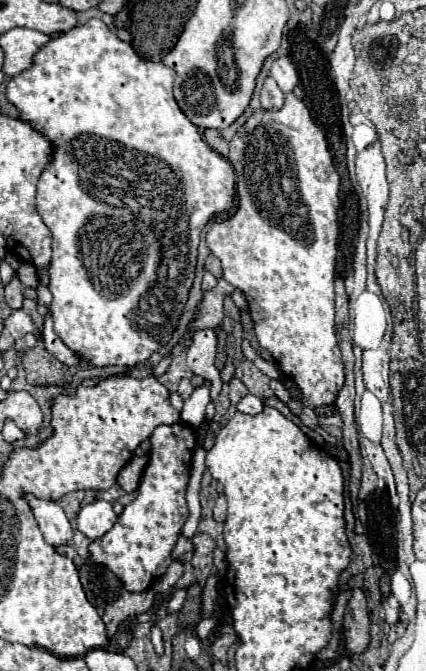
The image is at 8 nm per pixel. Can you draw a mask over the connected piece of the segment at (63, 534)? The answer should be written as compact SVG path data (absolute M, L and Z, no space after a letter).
M27 495L35 519L39 523L39 529L45 537L45 541L53 547L61 547L61 545L73 545L73 529L71 523L65 515L65 511L61 511L61 507L57 503L51 501L39 501L33 495Z

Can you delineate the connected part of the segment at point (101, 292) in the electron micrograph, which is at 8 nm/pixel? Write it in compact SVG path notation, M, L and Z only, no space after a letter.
M89 19L85 25L77 25L67 33L55 35L43 45L35 57L33 65L11 77L7 85L7 101L13 103L19 111L19 119L31 123L31 127L41 133L53 145L49 163L45 165L39 185L37 185L37 211L43 223L53 233L53 257L49 265L49 291L53 295L51 301L51 315L55 333L63 339L63 343L77 353L77 357L97 365L119 365L119 367L133 367L145 363L155 351L165 347L173 331L177 329L181 311L189 299L189 291L195 279L195 265L197 265L197 247L201 231L207 223L211 223L217 215L225 215L235 205L235 171L229 159L215 153L201 137L199 129L185 117L173 97L173 81L175 71L165 67L163 63L151 63L139 59L133 47L121 41L101 19Z

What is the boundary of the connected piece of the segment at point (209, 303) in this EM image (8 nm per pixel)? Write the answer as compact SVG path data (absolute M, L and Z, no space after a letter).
M225 279L217 281L217 287L203 293L203 301L199 303L199 319L191 323L193 329L207 329L217 327L223 321L223 299L227 293L233 293L235 287L229 285Z

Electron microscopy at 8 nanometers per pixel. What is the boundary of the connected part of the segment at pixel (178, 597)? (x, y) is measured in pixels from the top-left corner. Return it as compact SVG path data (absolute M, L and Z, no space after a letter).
M187 589L176 591L168 603L167 610L169 613L178 612L187 597Z

